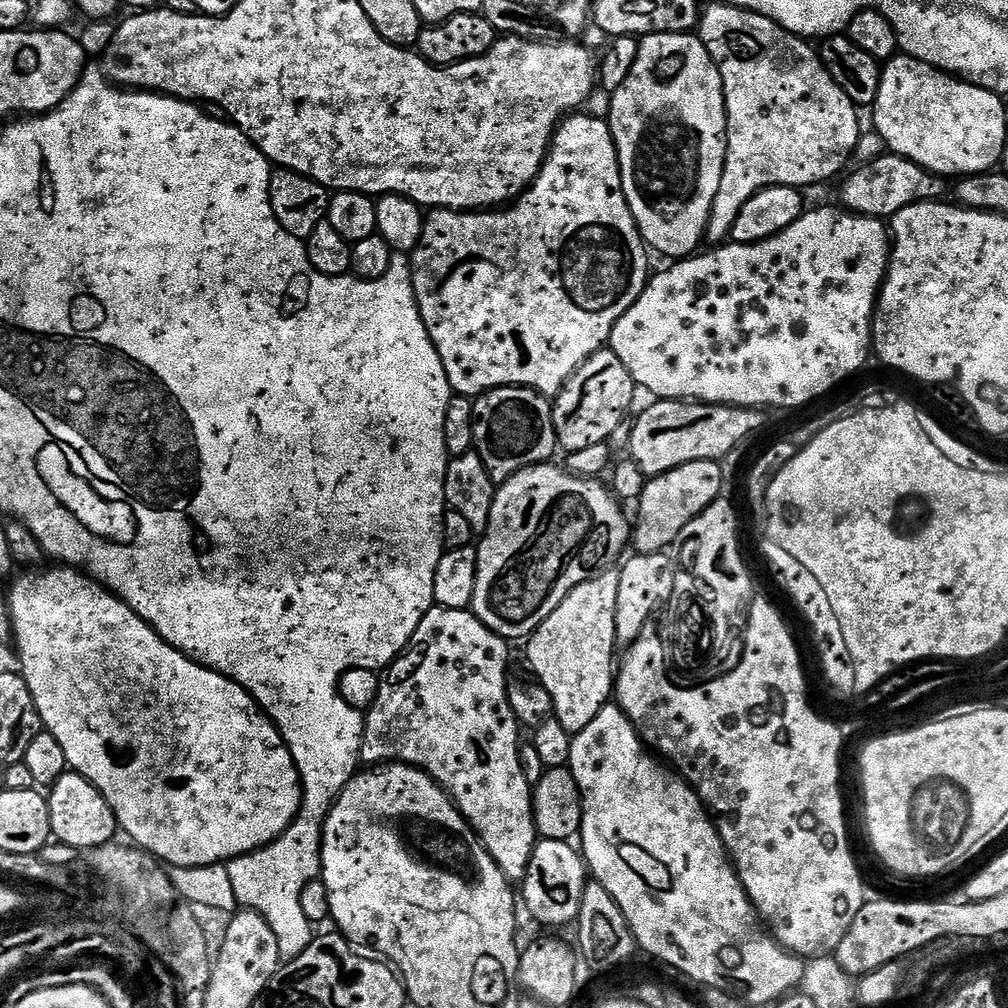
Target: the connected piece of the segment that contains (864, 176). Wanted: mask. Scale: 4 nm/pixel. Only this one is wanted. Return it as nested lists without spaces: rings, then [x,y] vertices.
[[[895,154],[882,155],[869,164],[860,164],[854,168],[843,177],[845,180],[840,188],[839,203],[858,216],[891,218],[898,214],[898,210],[911,204],[943,201],[947,197],[944,195],[950,192],[950,184],[945,177],[927,172],[922,166]]]

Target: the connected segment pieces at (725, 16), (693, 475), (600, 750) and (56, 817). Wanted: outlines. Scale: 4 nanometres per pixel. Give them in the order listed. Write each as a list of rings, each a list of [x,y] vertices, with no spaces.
[[[726,2],[712,4],[709,8],[707,5],[700,13],[698,39],[704,43],[710,58],[718,66],[720,77],[724,83],[724,105],[728,111],[726,162],[722,170],[722,182],[718,182],[718,194],[714,194],[714,206],[710,206],[710,222],[706,233],[706,240],[709,245],[720,246],[731,237],[734,218],[738,218],[738,210],[742,210],[742,206],[746,206],[746,202],[750,202],[750,198],[754,198],[754,194],[758,194],[764,188],[786,186],[787,188],[807,190],[812,184],[823,184],[831,181],[831,176],[838,175],[837,177],[839,177],[849,167],[848,159],[850,161],[853,159],[856,144],[860,141],[862,135],[862,129],[860,129],[860,116],[856,113],[859,112],[858,105],[850,98],[846,98],[846,90],[842,90],[842,86],[838,86],[838,82],[834,82],[834,78],[820,61],[819,51],[815,47],[811,48],[808,45],[811,43],[807,39],[790,34],[770,18],[766,18],[762,14],[754,14],[750,10],[735,8]]]
[[[699,460],[686,462],[674,470],[661,476],[651,477],[642,490],[642,498],[638,501],[640,508],[634,516],[634,527],[630,532],[630,544],[636,552],[654,554],[664,552],[675,545],[678,534],[686,530],[688,523],[706,506],[721,499],[724,488],[724,472],[715,460]]]
[[[615,702],[605,704],[604,709],[594,718],[594,722],[590,722],[590,726],[586,726],[586,730],[573,735],[568,768],[578,782],[580,797],[584,799],[584,817],[580,823],[580,831],[578,833],[578,841],[580,840],[581,844],[579,844],[579,847],[582,849],[584,863],[595,880],[602,886],[606,886],[606,890],[610,890],[614,902],[618,902],[618,906],[630,926],[632,935],[636,938],[637,945],[643,951],[645,948],[654,959],[661,960],[662,963],[669,964],[672,968],[677,968],[682,975],[689,976],[694,983],[704,984],[703,987],[705,989],[718,988],[727,990],[733,996],[738,996],[740,999],[745,1000],[749,1006],[756,1006],[756,1004],[775,1005],[793,990],[801,987],[801,980],[804,976],[806,965],[805,961],[801,957],[793,956],[791,952],[785,950],[766,931],[756,907],[752,905],[752,899],[746,894],[739,876],[736,875],[735,868],[732,867],[731,859],[724,848],[724,843],[718,834],[716,825],[713,824],[712,818],[704,808],[703,802],[698,798],[698,794],[679,774],[665,767],[649,751],[644,741],[637,734],[636,727],[630,722],[630,718],[626,713],[620,709],[619,704]]]
[[[64,772],[62,778],[58,778],[58,782],[52,785],[47,798],[52,834],[59,843],[91,850],[103,844],[111,844],[117,839],[118,825],[114,810],[110,810],[110,802],[106,802],[96,787],[76,772]]]

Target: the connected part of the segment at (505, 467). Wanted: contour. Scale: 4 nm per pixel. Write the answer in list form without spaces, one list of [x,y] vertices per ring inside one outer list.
[[[491,388],[489,392],[475,397],[472,405],[474,406],[472,447],[482,458],[493,484],[497,486],[504,484],[523,468],[549,463],[555,457],[552,455],[558,452],[554,418],[552,417],[553,401],[549,397],[543,396],[541,392],[535,392],[533,388]]]

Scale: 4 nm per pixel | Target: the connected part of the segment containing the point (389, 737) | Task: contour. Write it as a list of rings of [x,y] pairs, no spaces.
[[[434,606],[422,618],[418,630],[410,638],[404,651],[392,661],[387,669],[386,675],[380,681],[380,693],[378,698],[374,698],[371,708],[368,709],[364,717],[364,737],[360,747],[360,758],[365,765],[379,766],[385,762],[395,762],[398,764],[408,764],[412,768],[421,768],[431,780],[435,780],[449,798],[456,803],[456,808],[468,820],[468,825],[476,832],[476,836],[486,846],[486,850],[494,858],[494,862],[502,870],[502,874],[509,882],[523,881],[526,874],[526,866],[536,849],[538,833],[536,831],[536,819],[532,813],[532,793],[533,785],[528,784],[528,776],[524,773],[524,764],[520,761],[520,732],[521,725],[517,724],[514,718],[514,710],[510,710],[508,701],[508,686],[510,675],[508,676],[508,648],[509,641],[503,640],[497,632],[492,632],[482,621],[478,619],[475,612],[462,608],[441,608]]]

